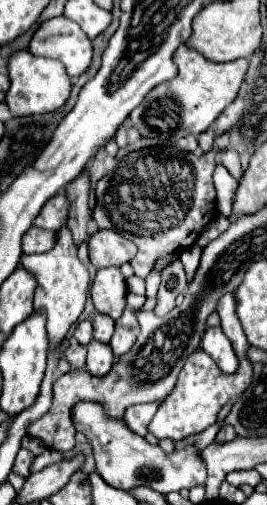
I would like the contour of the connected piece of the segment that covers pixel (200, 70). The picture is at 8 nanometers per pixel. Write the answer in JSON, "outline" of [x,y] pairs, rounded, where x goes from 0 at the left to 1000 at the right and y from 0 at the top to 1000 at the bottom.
{"outline":[[[682,87],[659,107],[652,123],[667,131],[667,150],[592,166],[487,226],[487,242],[524,257],[532,269],[607,269],[637,273],[644,281],[704,269],[704,265],[757,265],[787,253],[787,246],[816,234],[816,226],[876,202],[891,178],[929,143],[929,119],[869,119],[869,123],[787,123],[742,99],[704,95]]]}

